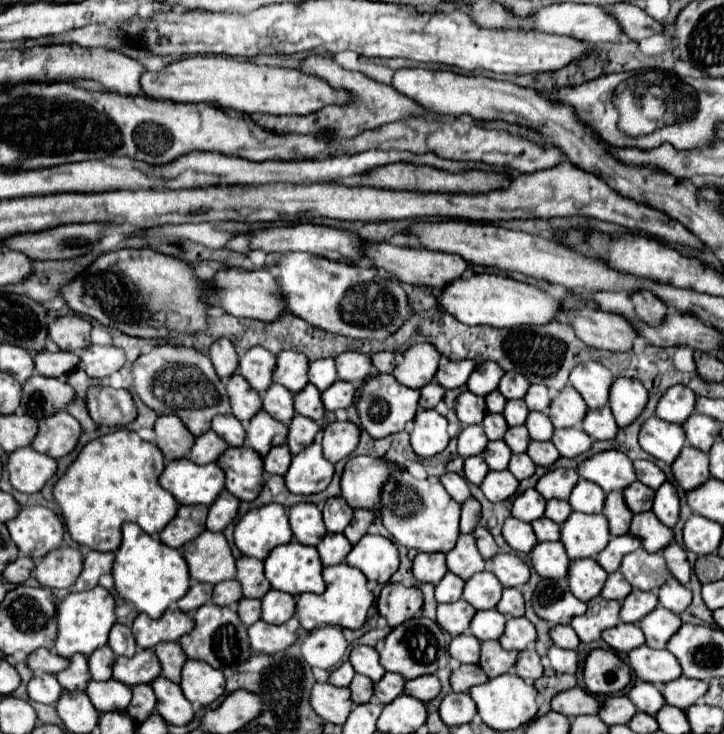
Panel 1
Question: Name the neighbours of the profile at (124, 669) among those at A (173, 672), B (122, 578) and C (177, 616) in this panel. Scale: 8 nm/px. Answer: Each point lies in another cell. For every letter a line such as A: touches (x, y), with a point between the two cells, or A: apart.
A: touches (158, 660)
B: apart
C: touches (145, 649)

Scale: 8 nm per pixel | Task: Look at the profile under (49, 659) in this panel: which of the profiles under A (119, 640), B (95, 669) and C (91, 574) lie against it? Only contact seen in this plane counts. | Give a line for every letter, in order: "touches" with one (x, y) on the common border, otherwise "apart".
A: apart
B: apart
C: apart

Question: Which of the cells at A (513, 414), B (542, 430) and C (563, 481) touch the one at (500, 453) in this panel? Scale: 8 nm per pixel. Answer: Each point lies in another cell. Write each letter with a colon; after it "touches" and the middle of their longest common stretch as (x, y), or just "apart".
A: apart
B: apart
C: apart

